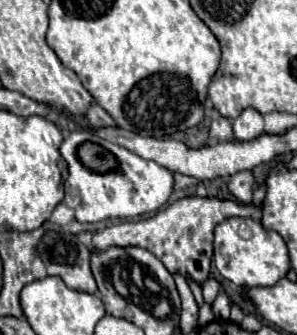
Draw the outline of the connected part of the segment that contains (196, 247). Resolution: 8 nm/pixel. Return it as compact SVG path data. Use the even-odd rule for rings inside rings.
M182 197L168 205L166 209L158 211L156 215L142 219L142 221L124 221L112 227L104 227L92 233L92 251L106 251L108 247L142 247L156 255L164 267L174 273L180 271L182 275L192 275L194 281L206 281L210 275L212 265L212 235L214 227L228 217L262 217L262 205L254 203L238 203L234 199L218 199L218 197Z

